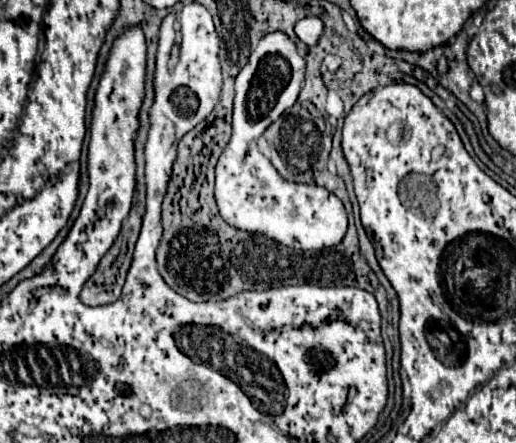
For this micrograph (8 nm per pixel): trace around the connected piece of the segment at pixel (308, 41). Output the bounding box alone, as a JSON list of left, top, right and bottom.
[295,17,323,47]

